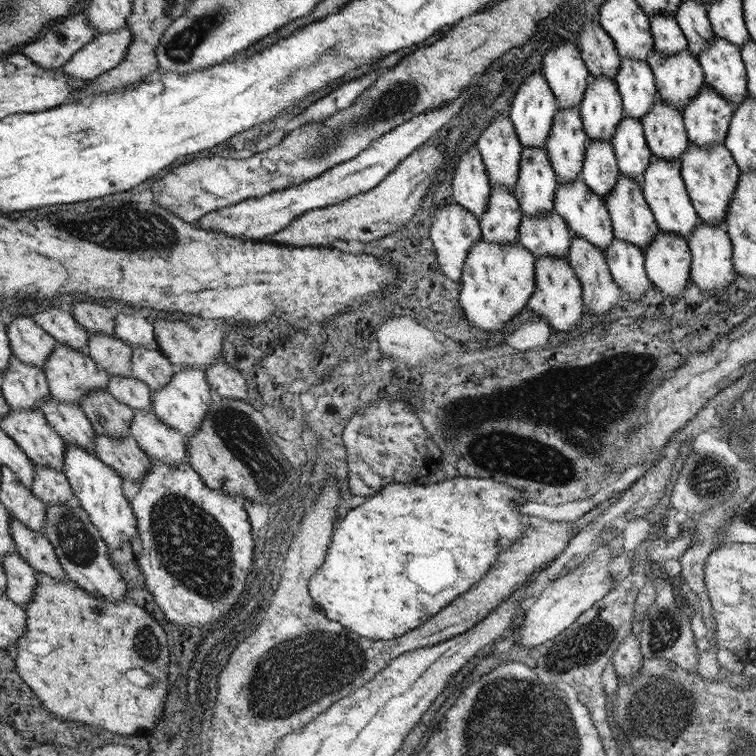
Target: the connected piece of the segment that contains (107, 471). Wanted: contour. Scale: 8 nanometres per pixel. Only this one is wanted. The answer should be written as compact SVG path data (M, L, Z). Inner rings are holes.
M65 442L63 474L67 476L69 486L73 490L73 500L89 514L95 528L99 528L99 536L103 536L107 552L115 552L117 548L121 548L121 544L129 544L139 534L139 530L135 530L135 512L131 512L133 508L129 508L127 500L123 498L121 476L113 468L109 468L95 454L85 452L77 444Z

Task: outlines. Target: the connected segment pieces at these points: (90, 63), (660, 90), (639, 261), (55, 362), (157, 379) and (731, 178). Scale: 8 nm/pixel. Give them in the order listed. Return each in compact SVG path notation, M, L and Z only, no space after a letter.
M127 26L115 32L97 34L61 66L61 72L67 72L67 76L73 80L95 80L101 74L109 74L121 66L123 58L127 56L131 38L133 34Z
M651 50L647 66L655 74L657 98L667 100L667 104L679 112L685 110L691 98L695 98L705 84L699 60L687 50L675 56L659 56L655 50Z
M613 238L611 246L603 252L611 276L619 282L619 288L625 292L625 298L639 300L649 288L649 280L643 270L643 250L631 242Z
M57 344L53 354L49 356L49 360L43 366L43 374L47 376L47 384L49 384L49 392L55 400L59 402L67 402L67 404L81 404L81 400L91 392L91 390L107 390L109 384L109 376L107 370L103 370L95 360L91 360L87 356L87 352L81 350L73 350L69 346Z
M149 346L133 348L131 364L133 364L131 376L145 382L151 388L151 392L167 386L167 382L171 382L177 370L173 368L171 360L161 354L159 348L149 348Z
M689 144L679 166L681 166L683 182L687 186L687 196L691 196L691 204L695 206L699 222L723 224L727 218L727 210L731 206L731 198L735 196L735 186L739 184L739 176L741 176L741 170L733 160L731 152L727 150L727 146L715 144L701 148L697 144Z

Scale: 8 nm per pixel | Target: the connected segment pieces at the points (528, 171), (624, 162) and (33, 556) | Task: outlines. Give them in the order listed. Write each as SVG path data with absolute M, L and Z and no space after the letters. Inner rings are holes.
M523 146L519 180L513 190L523 214L551 214L555 212L555 190L559 186L557 174L551 166L549 154L543 148Z
M623 116L623 122L619 122L619 130L615 130L615 138L611 138L609 144L613 146L619 174L641 182L643 174L647 172L647 166L651 164L649 160L653 158L653 152L647 146L641 120Z
M13 516L9 528L11 528L11 540L15 542L15 552L33 572L49 574L55 580L67 578L63 566L59 564L55 548L51 548L51 542L47 540L47 536L43 536L43 532L33 532L27 524L19 522Z

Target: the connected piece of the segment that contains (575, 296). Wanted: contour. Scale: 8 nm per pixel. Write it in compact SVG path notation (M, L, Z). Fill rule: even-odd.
M551 254L535 258L535 292L531 294L531 300L527 302L527 308L535 314L545 318L545 322L557 330L557 332L569 332L581 318L581 298L583 298L583 290L581 290L581 282L575 276L573 268L569 266L569 262L565 258L555 258Z

